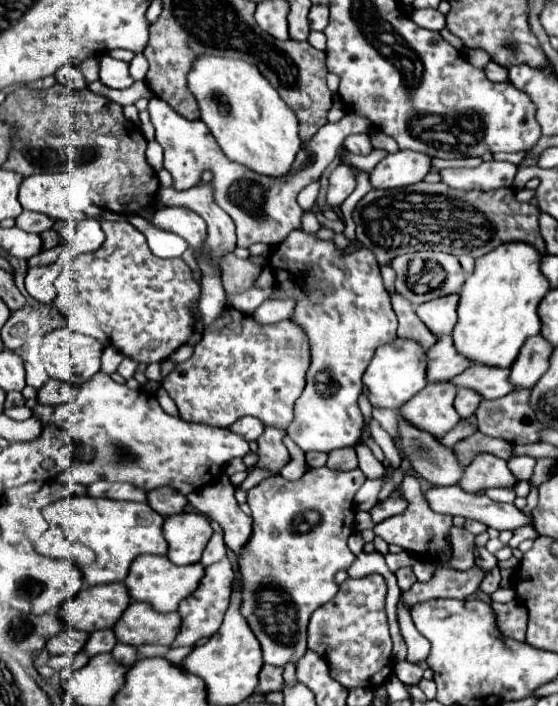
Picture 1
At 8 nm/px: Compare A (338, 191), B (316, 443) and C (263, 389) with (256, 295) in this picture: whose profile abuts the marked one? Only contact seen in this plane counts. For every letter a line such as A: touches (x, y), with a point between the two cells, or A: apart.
A: apart
B: touches (271, 292)
C: touches (238, 310)

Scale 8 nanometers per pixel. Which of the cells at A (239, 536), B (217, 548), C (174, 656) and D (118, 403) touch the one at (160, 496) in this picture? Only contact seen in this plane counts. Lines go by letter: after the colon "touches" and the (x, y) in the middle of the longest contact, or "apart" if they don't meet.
A: touches (187, 501)
B: apart
C: apart
D: touches (168, 486)

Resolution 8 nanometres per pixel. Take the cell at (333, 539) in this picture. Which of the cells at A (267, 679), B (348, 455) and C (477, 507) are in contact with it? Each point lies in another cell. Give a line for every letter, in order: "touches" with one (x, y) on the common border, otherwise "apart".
A: touches (273, 664)
B: touches (340, 470)
C: apart

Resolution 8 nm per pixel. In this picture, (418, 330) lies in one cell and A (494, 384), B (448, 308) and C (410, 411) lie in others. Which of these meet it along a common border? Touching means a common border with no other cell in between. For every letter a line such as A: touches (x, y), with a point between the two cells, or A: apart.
A: apart
B: touches (424, 323)
C: apart

